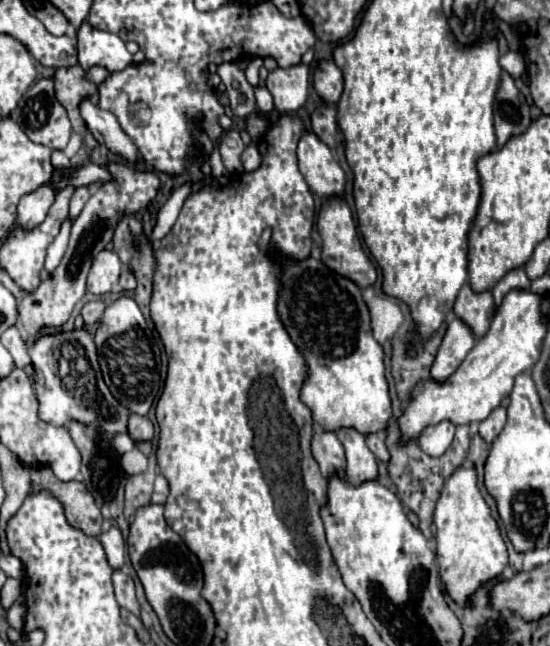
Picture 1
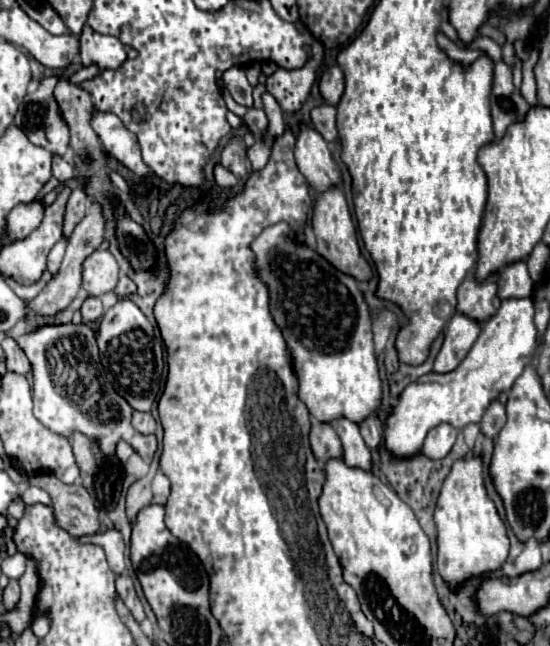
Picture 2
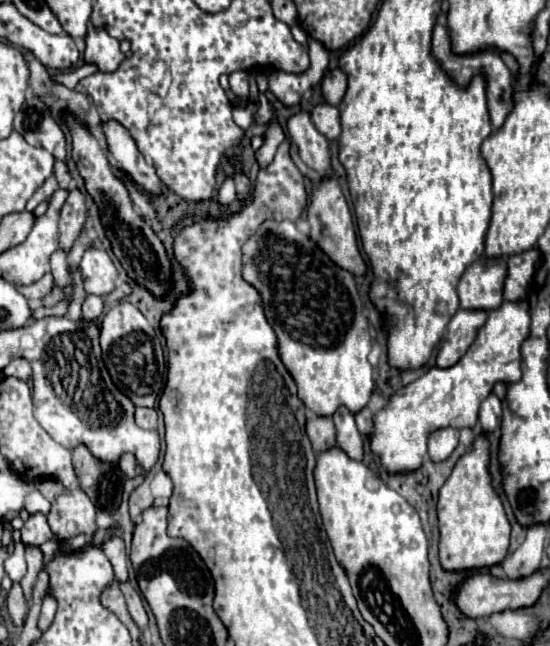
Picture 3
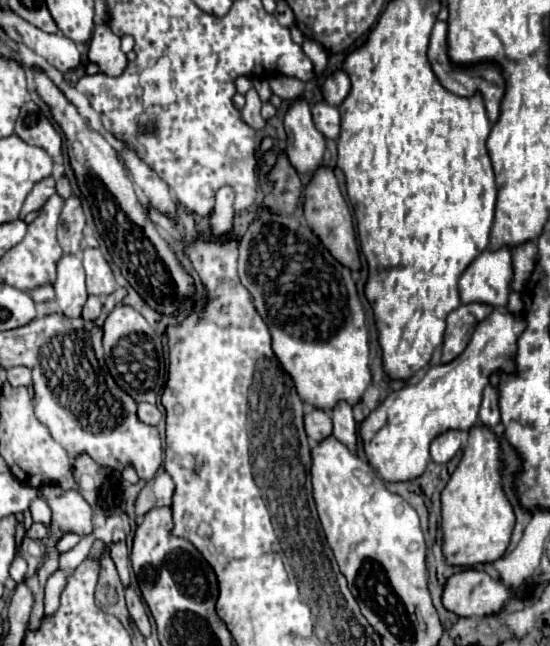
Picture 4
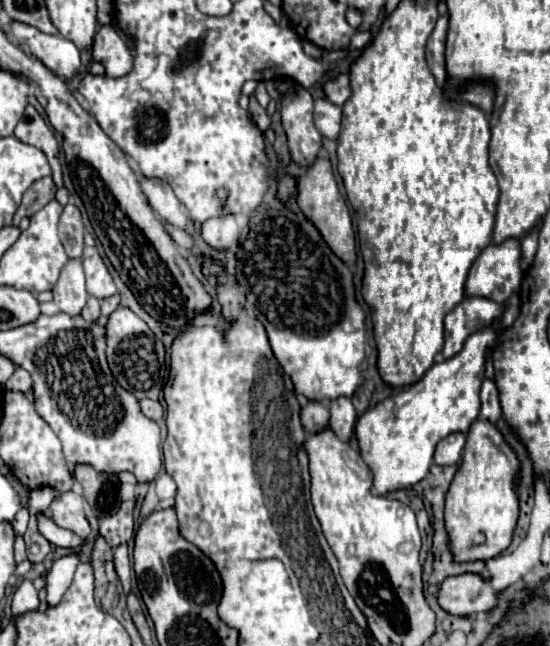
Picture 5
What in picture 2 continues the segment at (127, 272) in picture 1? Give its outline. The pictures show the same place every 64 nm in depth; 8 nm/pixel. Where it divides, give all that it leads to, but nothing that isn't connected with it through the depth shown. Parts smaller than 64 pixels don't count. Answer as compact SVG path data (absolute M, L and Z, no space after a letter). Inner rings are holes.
M122 276L114 292L116 292L116 296L120 296L120 298L126 298L126 296L130 296L134 290L136 290L136 284L134 284L134 282L132 282L128 276Z

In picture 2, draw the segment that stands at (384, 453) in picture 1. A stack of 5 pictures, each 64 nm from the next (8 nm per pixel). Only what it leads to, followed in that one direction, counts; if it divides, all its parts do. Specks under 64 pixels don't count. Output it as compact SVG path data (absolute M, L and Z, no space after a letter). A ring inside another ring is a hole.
M370 416L360 424L360 434L362 434L362 438L364 438L364 442L370 450L380 448L380 444L382 444L382 424L376 416Z

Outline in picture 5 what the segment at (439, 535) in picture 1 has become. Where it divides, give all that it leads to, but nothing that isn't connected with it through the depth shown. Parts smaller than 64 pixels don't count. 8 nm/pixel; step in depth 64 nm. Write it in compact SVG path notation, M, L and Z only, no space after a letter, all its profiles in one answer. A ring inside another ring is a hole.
M478 418L468 430L462 464L446 494L444 520L454 562L490 560L510 546L518 520L518 496L514 488L518 466L516 454L496 426Z

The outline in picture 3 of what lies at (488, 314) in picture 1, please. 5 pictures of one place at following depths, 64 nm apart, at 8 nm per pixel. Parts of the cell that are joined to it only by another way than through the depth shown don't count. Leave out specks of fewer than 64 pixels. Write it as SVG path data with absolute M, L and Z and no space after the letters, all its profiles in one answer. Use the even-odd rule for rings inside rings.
M484 258L482 262L474 262L462 276L458 284L458 298L462 310L496 310L502 306L502 286L506 278L506 262L502 258Z

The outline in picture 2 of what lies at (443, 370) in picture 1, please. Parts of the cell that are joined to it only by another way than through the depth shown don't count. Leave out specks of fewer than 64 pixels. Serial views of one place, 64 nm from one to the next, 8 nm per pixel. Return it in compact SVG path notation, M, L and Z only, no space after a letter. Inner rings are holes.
M454 314L446 328L444 344L436 356L434 372L438 372L438 374L452 372L468 354L468 350L476 342L480 330L482 330L482 326L476 320L470 320L464 314Z

